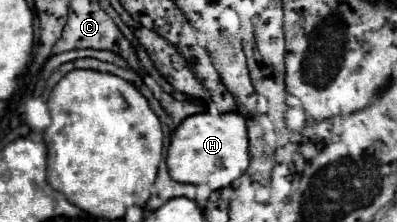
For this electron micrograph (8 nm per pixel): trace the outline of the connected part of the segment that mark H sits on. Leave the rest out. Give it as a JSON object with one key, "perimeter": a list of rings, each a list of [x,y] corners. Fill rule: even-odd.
{"perimeter":[[[228,112],[228,114],[194,114],[188,116],[172,134],[172,142],[168,148],[168,172],[176,182],[190,182],[190,184],[208,184],[212,190],[220,190],[230,186],[238,176],[244,174],[248,168],[248,138],[246,138],[246,124],[242,114]]]}

